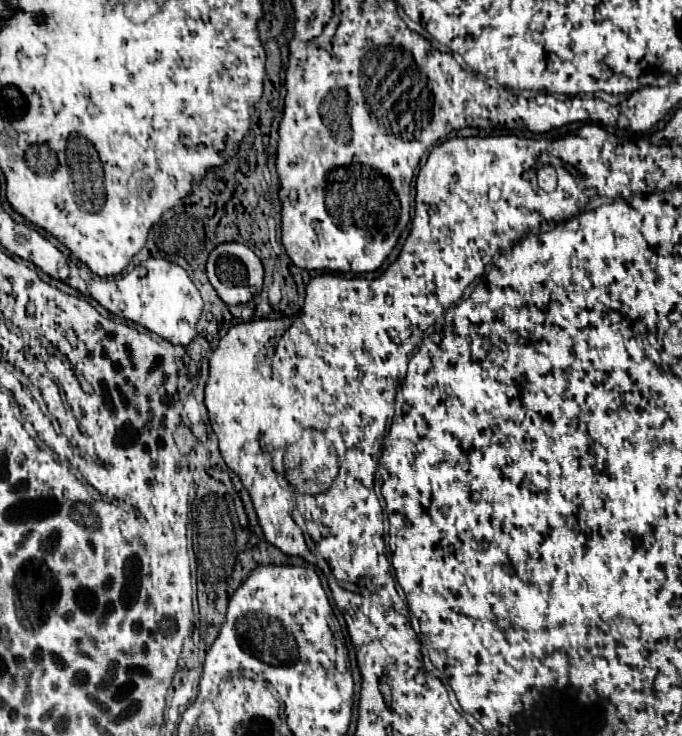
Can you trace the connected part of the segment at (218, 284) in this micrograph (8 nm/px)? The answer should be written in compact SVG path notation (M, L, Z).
M222 243L222 245L218 245L208 257L206 271L208 271L208 279L210 279L212 287L216 289L218 297L226 305L248 303L248 301L252 301L254 295L258 295L262 291L264 267L262 267L260 259L256 257L256 253L252 249L248 249L246 245L240 245L240 243Z

